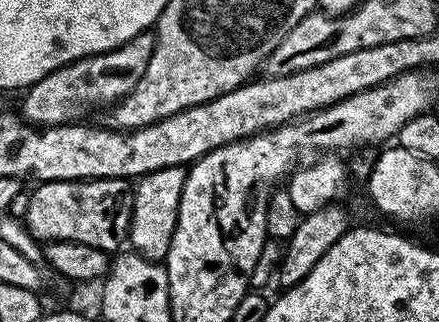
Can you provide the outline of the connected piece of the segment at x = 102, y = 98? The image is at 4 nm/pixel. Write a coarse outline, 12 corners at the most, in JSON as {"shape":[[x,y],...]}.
{"shape":[[154,33],[84,56],[27,89],[34,126],[80,121],[123,99],[147,70]]}

